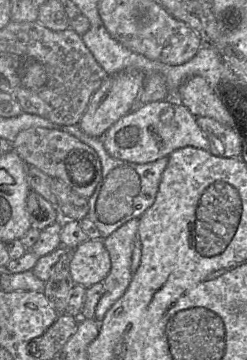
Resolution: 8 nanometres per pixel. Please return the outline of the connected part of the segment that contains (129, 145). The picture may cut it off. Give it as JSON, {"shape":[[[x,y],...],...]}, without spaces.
{"shape":[[[167,98],[137,107],[111,126],[102,139],[112,157],[137,164],[168,157],[186,146],[209,151],[209,142],[198,126],[196,117],[177,98]]]}

